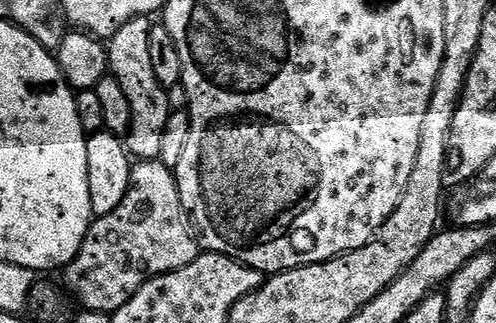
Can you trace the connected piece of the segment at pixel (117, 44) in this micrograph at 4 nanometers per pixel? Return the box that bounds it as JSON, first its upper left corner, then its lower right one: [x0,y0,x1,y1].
[106,18,171,161]

